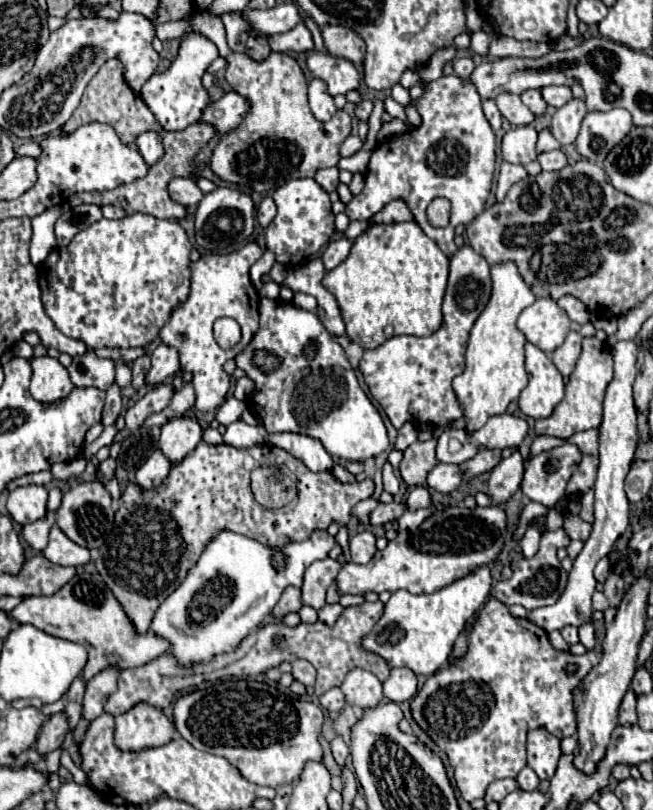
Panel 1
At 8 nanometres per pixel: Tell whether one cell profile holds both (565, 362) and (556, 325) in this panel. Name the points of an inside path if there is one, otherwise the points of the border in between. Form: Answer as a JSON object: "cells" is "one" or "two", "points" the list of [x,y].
{"cells":"two","points":[[549,355],[553,351],[555,351],[557,347],[560,347],[563,344],[563,341],[565,341],[565,337],[569,334],[569,331],[572,328]]}

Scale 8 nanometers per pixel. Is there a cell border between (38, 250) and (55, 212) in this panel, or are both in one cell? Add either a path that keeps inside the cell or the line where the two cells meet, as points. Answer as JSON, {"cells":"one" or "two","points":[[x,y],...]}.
{"cells":"one","points":[[42,231]]}

